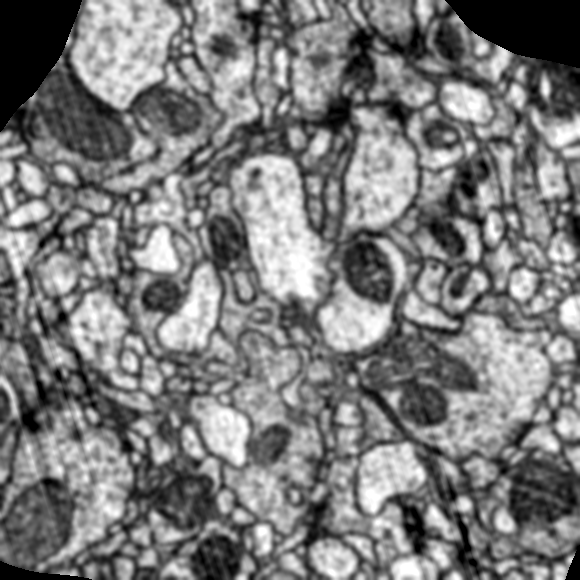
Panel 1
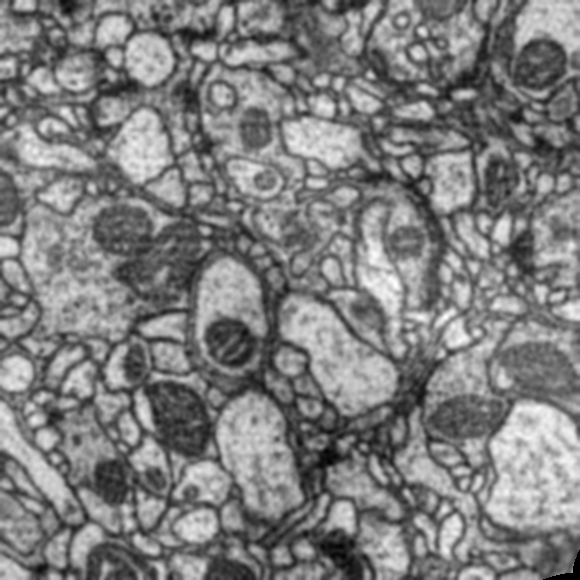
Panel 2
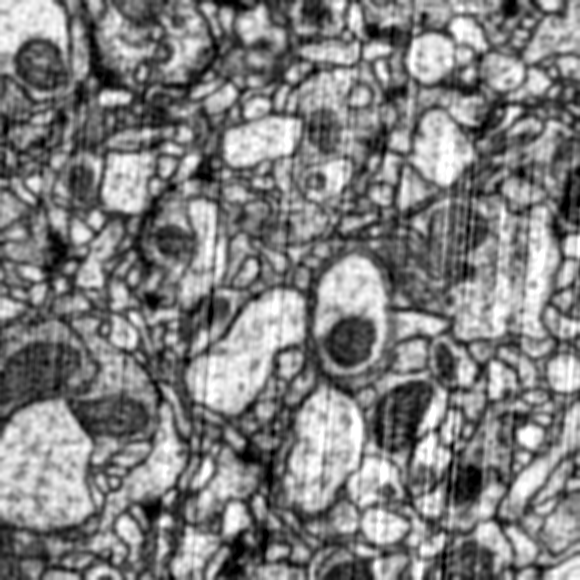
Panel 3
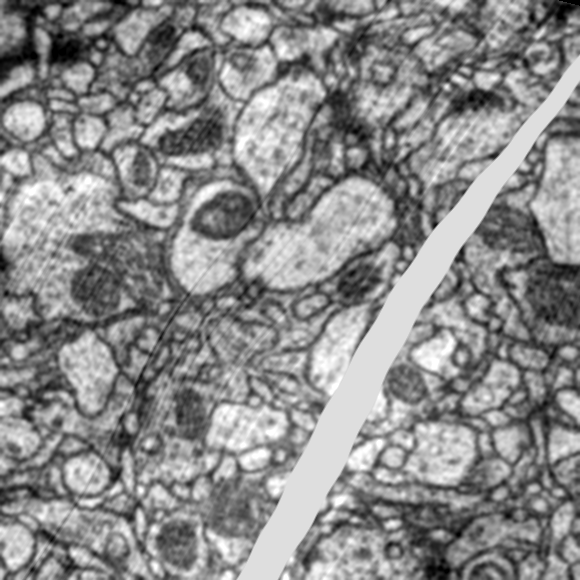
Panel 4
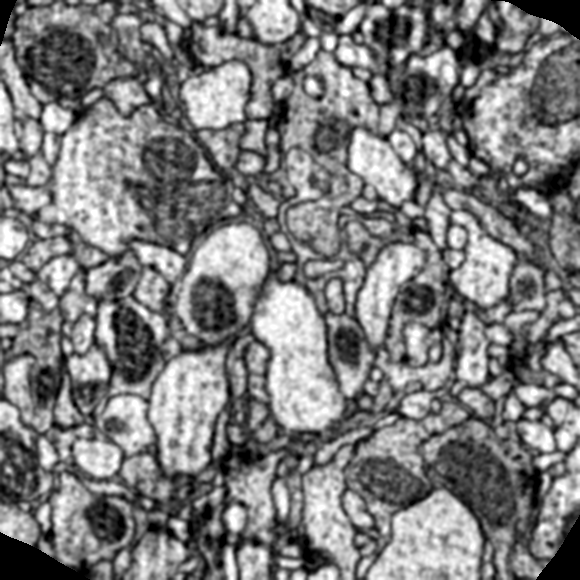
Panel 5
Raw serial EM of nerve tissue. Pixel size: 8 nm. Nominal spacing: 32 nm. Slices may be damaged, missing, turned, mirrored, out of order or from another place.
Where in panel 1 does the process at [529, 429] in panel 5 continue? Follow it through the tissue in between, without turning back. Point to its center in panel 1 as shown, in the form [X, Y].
[32, 179]

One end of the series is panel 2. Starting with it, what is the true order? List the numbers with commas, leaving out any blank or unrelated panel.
2, 3, 5, 4, 1

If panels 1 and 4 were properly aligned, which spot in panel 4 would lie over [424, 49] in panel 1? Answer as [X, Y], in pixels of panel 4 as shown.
[306, 2]

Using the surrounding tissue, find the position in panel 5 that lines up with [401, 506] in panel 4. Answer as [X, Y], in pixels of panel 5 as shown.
[494, 206]

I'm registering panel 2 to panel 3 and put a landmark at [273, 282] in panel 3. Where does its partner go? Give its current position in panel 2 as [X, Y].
[306, 282]

